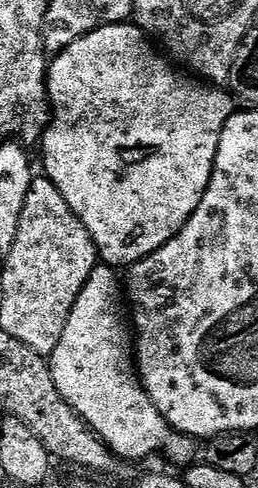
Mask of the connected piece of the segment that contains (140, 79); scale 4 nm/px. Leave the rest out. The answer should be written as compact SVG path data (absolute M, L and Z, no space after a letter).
M134 23L100 24L81 39L74 41L69 47L65 47L65 51L54 54L47 71L47 100L49 102L49 120L41 138L44 169L42 172L47 180L57 187L57 191L65 199L65 203L75 212L76 219L89 231L98 256L112 267L120 267L119 265L130 267L135 262L148 257L150 253L155 253L166 241L177 236L179 229L191 218L193 211L201 203L201 199L209 187L221 131L231 118L231 114L237 109L232 94L226 88L212 87L210 84L200 83L198 80L184 75L178 68L173 67L172 62Z

